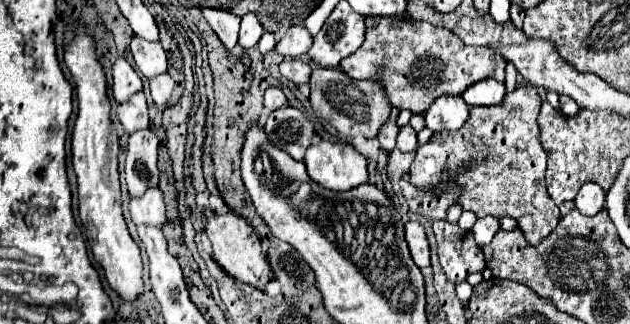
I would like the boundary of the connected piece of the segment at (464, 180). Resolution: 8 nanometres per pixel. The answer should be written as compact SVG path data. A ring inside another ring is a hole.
M533 85L517 87L515 91L507 93L499 105L471 107L469 119L459 131L455 133L439 131L429 139L429 143L417 147L417 155L409 169L409 183L431 195L441 195L445 185L441 183L441 175L443 169L447 169L455 185L461 189L457 203L463 207L463 211L473 211L477 217L487 217L487 215L513 217L519 229L525 233L527 243L531 247L539 245L541 239L545 239L549 233L555 231L561 219L557 205L551 203L545 189L547 153L539 143L539 123L537 123L539 107L541 107L541 97L537 95L537 89Z

